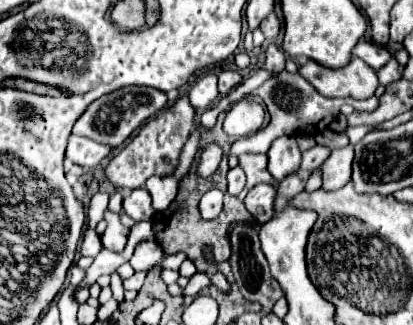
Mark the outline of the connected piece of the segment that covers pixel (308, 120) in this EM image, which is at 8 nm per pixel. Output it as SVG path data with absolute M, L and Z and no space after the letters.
M282 71L278 75L272 75L264 85L260 85L254 95L262 97L262 101L268 107L270 123L262 127L260 131L250 137L242 137L230 147L230 155L242 155L242 153L266 154L272 142L282 135L293 135L293 133L315 134L324 131L340 113L340 99L328 99L316 93L312 85L302 75L294 75L288 71Z

